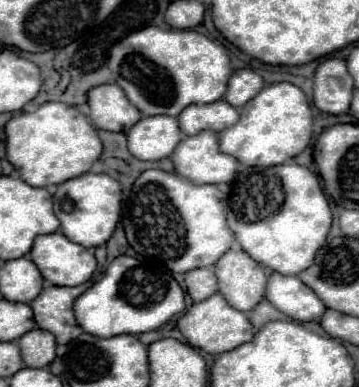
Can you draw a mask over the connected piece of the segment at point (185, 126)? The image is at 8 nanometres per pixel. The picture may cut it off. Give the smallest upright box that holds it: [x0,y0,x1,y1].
[179,101,239,135]

